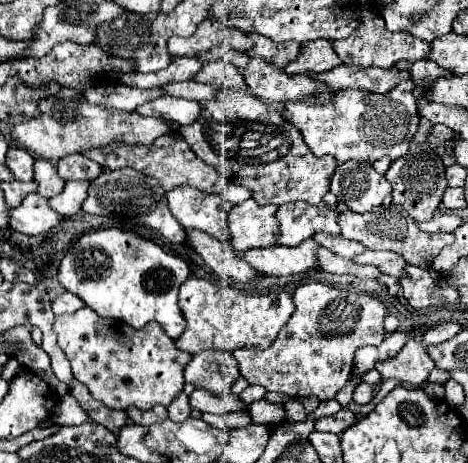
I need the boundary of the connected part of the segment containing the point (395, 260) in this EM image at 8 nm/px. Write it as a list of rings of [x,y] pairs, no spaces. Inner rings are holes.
[[[365,250],[363,254],[359,254],[353,260],[357,264],[377,266],[383,274],[389,274],[389,276],[395,276],[395,278],[407,276],[407,272],[405,272],[405,260],[399,254],[393,254],[393,252],[373,252],[373,250]]]

